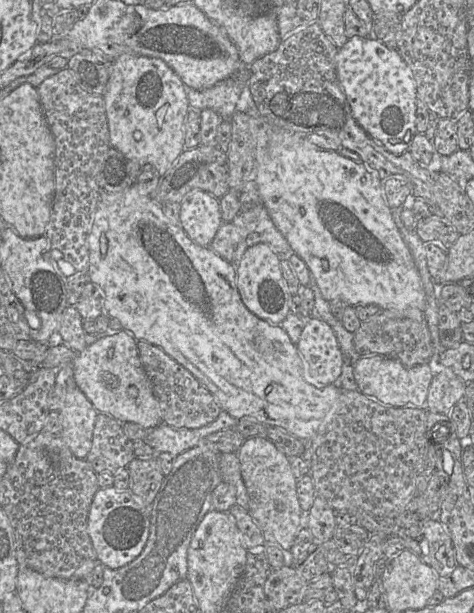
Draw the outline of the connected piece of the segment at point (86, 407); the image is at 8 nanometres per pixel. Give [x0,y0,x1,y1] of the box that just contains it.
[56,364,97,459]

